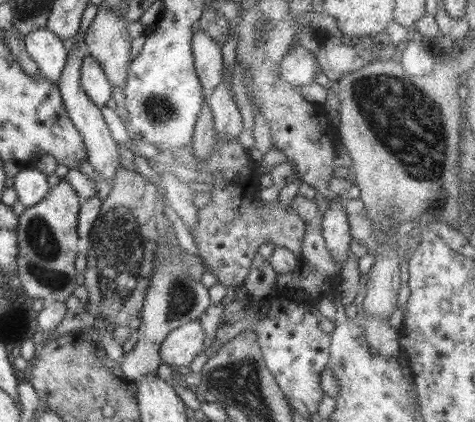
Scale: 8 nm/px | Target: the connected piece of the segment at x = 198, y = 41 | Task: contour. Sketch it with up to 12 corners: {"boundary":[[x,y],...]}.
{"boundary":[[199,30],[191,39],[205,92],[222,83],[221,46]]}

